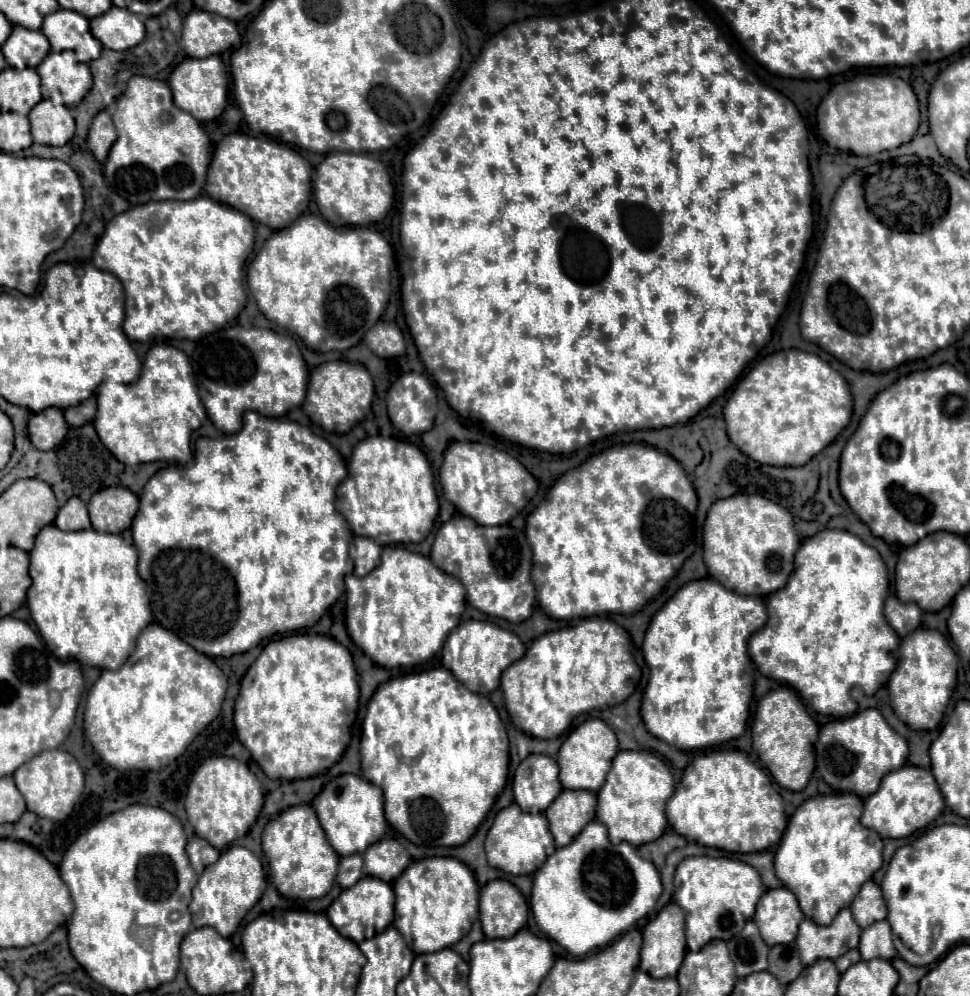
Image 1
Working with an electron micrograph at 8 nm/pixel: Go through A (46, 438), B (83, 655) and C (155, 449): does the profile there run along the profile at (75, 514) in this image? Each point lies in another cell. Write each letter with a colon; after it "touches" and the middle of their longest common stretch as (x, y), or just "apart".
A: apart
B: touches (70, 530)
C: apart

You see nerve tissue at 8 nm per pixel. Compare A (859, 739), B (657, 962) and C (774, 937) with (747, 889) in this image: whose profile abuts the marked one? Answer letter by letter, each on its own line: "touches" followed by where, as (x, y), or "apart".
A: apart
B: touches (684, 922)
C: touches (757, 903)

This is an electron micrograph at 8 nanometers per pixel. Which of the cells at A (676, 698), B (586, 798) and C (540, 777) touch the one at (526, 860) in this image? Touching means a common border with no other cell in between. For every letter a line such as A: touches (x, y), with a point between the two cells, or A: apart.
A: apart
B: touches (549, 831)
C: touches (527, 811)

